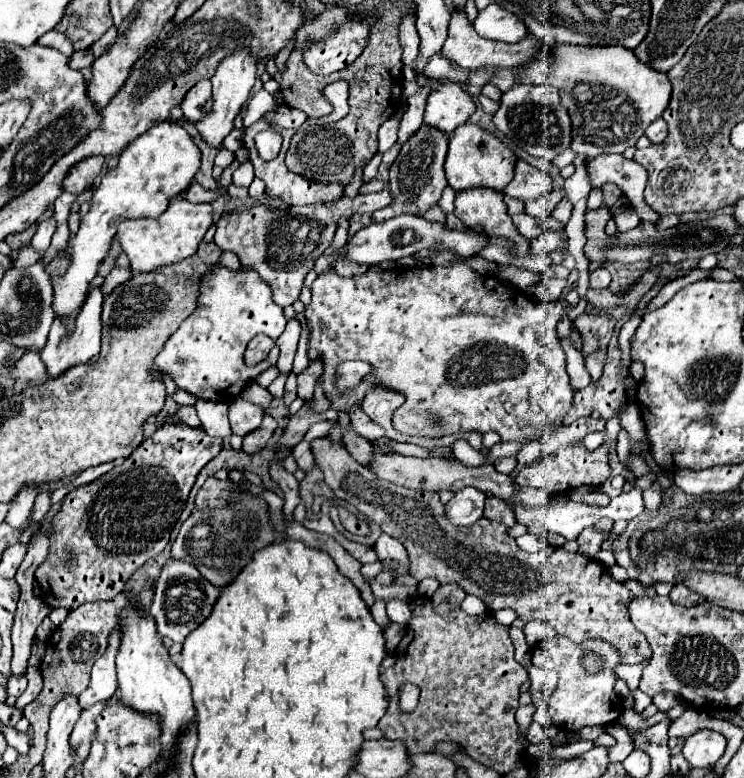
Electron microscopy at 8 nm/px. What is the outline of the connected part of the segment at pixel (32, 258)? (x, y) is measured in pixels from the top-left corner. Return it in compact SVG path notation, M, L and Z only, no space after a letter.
M27 245L27 247L21 247L19 257L15 261L15 267L29 267L29 265L35 265L39 259L41 259L39 251L33 249L33 245Z

